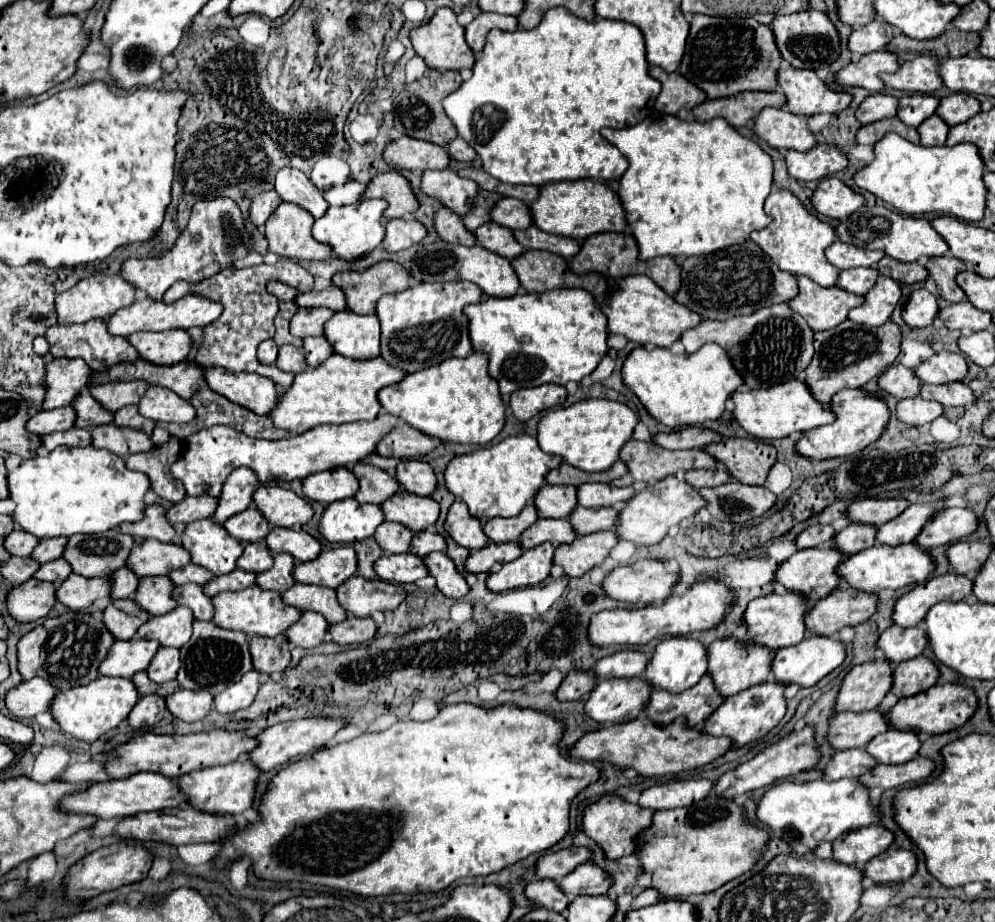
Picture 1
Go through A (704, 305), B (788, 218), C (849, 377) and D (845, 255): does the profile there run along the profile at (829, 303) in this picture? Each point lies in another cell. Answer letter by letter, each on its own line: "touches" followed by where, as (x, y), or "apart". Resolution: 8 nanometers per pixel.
A: touches (797, 289)
B: touches (814, 281)
C: touches (832, 328)
D: apart

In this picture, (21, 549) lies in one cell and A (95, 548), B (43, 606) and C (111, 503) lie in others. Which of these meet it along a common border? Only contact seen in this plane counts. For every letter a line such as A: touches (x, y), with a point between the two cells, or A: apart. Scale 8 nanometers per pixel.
A: apart
B: apart
C: touches (28, 532)

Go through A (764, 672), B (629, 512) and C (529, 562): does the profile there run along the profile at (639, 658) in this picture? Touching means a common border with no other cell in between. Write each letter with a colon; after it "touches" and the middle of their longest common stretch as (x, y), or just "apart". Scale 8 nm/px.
A: apart
B: apart
C: apart

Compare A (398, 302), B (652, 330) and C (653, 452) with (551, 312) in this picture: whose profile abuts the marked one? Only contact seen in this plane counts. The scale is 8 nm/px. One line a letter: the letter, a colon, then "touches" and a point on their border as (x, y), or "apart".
A: touches (468, 323)
B: touches (606, 319)
C: apart

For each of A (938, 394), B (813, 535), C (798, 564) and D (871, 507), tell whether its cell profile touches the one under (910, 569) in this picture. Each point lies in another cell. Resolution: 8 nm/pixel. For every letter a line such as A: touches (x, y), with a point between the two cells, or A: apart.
A: apart
B: apart
C: touches (838, 572)
D: apart

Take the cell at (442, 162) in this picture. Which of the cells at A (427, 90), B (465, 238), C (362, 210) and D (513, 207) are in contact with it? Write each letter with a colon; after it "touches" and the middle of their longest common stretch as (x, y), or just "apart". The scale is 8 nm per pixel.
A: touches (425, 140)
B: apart
C: apart
D: apart

